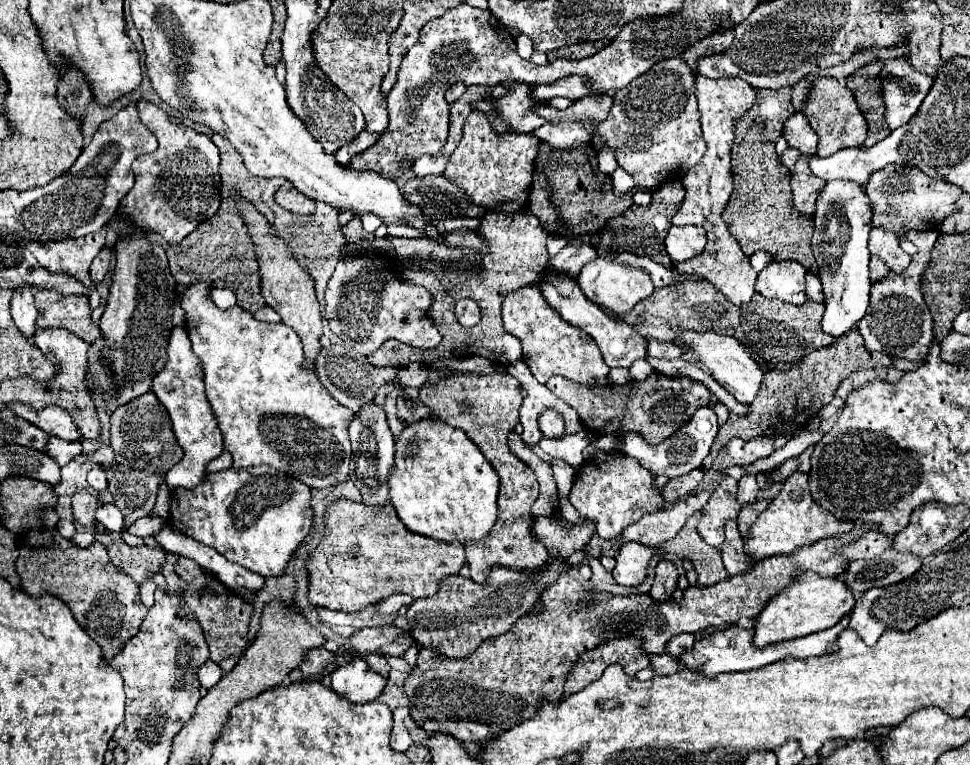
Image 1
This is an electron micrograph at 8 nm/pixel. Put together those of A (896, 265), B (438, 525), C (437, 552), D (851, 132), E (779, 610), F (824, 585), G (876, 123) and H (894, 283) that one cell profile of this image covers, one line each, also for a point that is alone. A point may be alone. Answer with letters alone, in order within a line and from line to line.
A
B
C
D
E F
G
H

